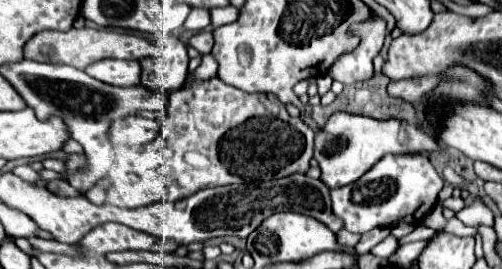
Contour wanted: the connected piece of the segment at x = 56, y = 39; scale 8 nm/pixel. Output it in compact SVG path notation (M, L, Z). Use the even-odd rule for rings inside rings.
M71 28L67 32L45 30L33 36L25 44L25 58L39 60L39 62L53 62L53 64L71 64L79 70L87 68L89 64L103 60L103 58L123 58L123 60L143 60L147 56L159 56L159 48L145 38L133 34L121 34L113 30L97 30L97 28Z

